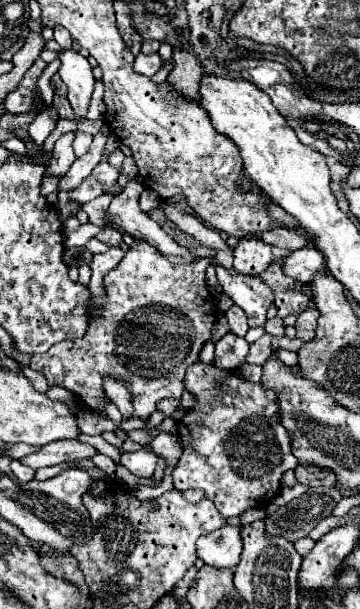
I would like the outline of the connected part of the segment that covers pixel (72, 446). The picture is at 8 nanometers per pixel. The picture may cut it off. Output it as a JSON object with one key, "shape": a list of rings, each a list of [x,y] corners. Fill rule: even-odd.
{"shape":[[[56,440],[56,442],[48,442],[38,452],[24,456],[20,462],[24,466],[38,470],[38,468],[44,468],[44,466],[62,464],[62,462],[68,462],[68,460],[92,458],[94,454],[96,454],[96,450],[92,446],[82,444],[78,440]]]}

